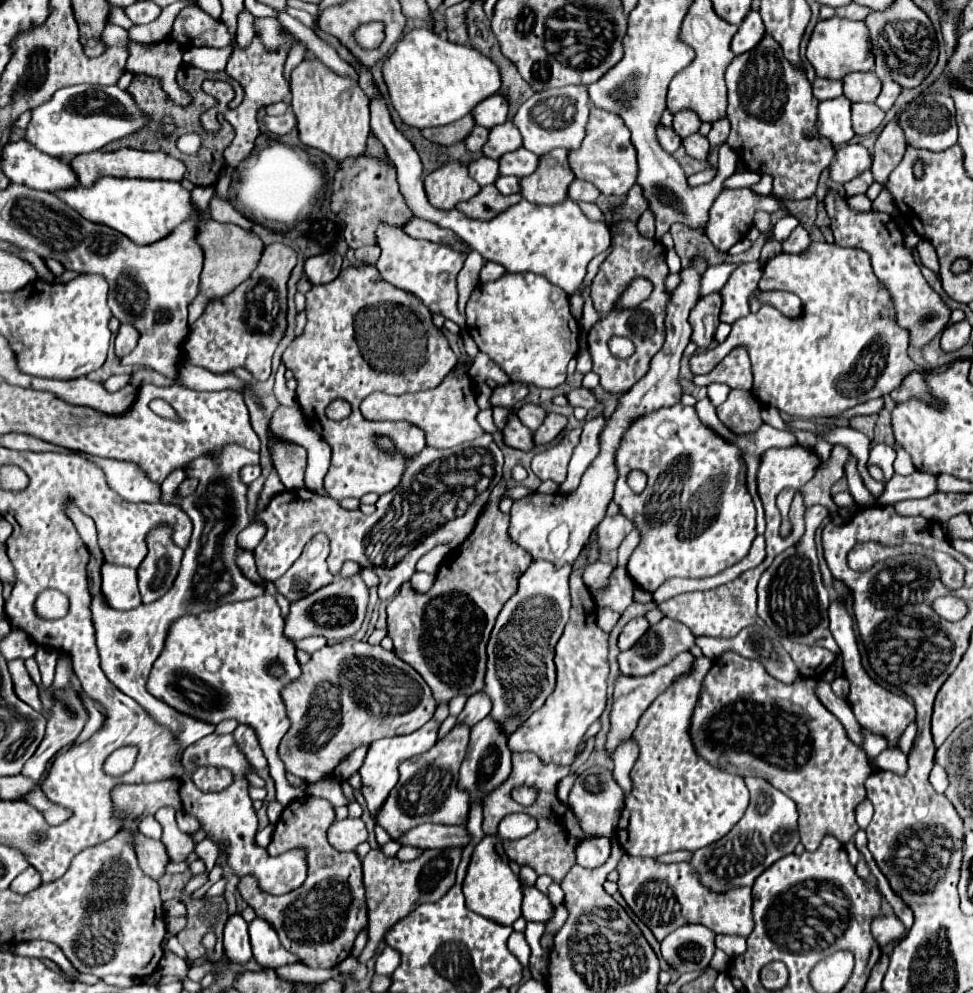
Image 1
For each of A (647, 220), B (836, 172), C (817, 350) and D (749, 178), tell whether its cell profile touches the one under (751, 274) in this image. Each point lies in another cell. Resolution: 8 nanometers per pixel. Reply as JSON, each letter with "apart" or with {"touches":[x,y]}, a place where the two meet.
{"A":"apart","B":"apart","C":{"touches":[761,276]},"D":"apart"}

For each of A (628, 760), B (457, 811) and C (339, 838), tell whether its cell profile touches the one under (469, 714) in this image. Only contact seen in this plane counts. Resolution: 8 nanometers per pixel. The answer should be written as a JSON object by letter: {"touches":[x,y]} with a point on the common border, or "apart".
{"A":"apart","B":{"touches":[465,723]},"C":"apart"}

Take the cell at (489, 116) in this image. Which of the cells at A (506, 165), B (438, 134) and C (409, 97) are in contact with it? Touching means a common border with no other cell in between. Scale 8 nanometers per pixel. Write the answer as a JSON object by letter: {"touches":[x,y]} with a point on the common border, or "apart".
{"A":"apart","B":{"touches":[474,119]},"C":{"touches":[483,100]}}

